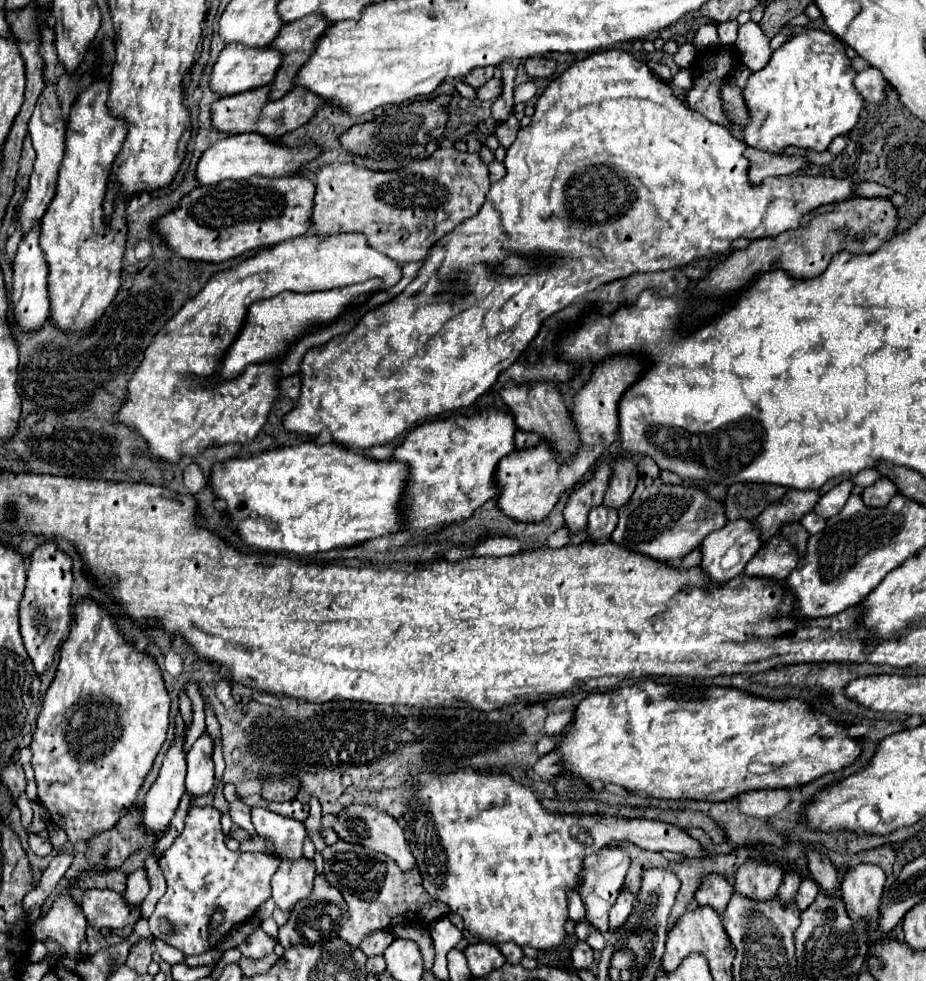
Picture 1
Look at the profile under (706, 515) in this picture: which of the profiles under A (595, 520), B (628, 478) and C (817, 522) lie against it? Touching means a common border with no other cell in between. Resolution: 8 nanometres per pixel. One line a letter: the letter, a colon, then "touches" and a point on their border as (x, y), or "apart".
A: touches (616, 525)
B: touches (632, 493)
C: apart

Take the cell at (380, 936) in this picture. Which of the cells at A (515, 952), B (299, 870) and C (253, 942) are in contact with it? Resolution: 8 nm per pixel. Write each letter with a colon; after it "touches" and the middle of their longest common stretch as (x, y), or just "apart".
A: apart
B: apart
C: apart

